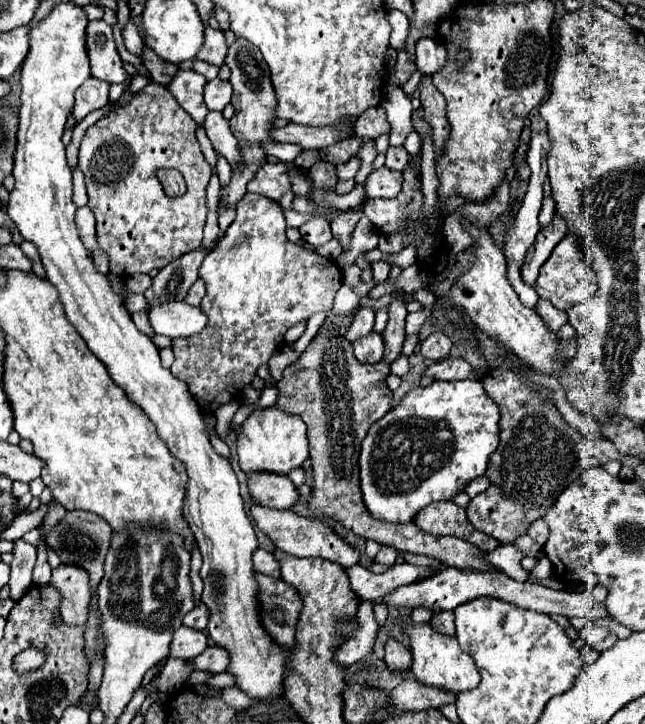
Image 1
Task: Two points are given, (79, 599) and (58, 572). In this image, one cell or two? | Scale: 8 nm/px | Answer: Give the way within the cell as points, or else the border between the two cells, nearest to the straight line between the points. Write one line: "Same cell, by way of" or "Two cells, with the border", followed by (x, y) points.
Same cell, by way of (64, 587)

